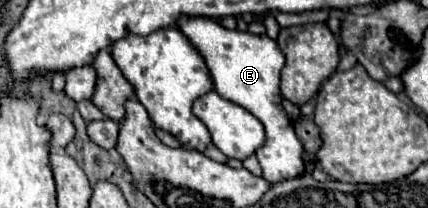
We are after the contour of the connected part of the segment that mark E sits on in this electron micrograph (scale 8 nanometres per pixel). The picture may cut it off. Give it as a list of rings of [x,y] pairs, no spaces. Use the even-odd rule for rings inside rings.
[[[199,16],[199,20],[179,20],[177,28],[203,56],[213,80],[213,90],[225,100],[231,100],[249,110],[263,124],[265,142],[255,152],[263,168],[263,178],[279,182],[301,176],[305,170],[301,160],[303,144],[295,136],[295,130],[281,108],[283,98],[279,92],[279,72],[285,64],[285,56],[279,50],[277,42],[271,40],[267,34],[257,36],[251,32],[223,28],[217,20],[203,20],[203,16]]]

